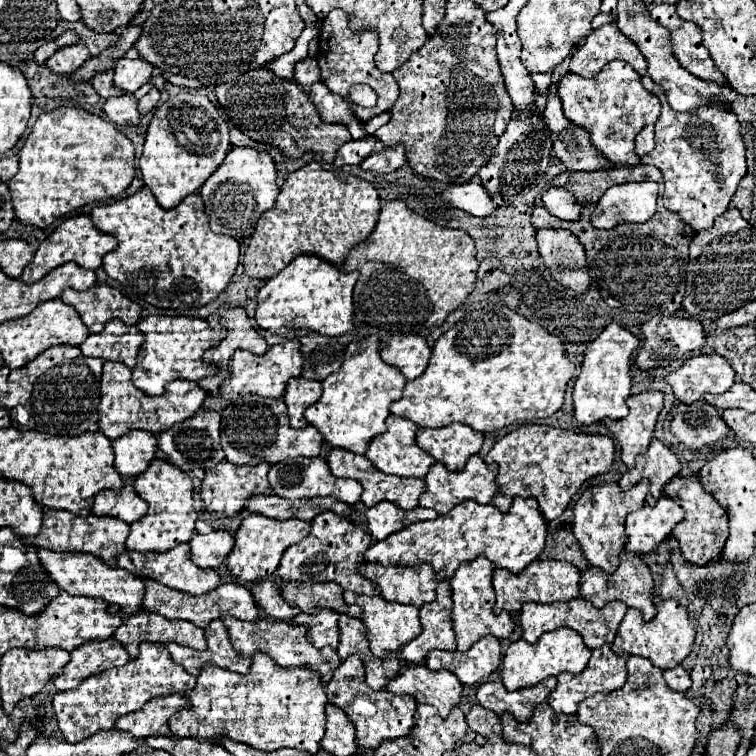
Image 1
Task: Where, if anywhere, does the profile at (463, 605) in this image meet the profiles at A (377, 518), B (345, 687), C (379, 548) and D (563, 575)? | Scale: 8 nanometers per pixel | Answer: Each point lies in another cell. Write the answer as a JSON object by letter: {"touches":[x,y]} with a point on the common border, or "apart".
{"A":"apart","B":"apart","C":{"touches":[473,559]},"D":{"touches":[495,597]}}

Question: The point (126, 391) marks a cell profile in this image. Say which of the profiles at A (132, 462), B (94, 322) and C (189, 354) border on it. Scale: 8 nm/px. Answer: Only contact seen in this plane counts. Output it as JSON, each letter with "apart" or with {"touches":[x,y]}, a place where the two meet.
{"A":{"touches":[135,429]},"B":"apart","C":{"touches":[164,388]}}

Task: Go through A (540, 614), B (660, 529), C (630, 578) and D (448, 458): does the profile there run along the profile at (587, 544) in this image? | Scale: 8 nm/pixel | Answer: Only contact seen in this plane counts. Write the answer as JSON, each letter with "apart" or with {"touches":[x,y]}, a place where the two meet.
{"A":"apart","B":{"touches":[624,524]},"C":{"touches":[607,571]},"D":"apart"}

